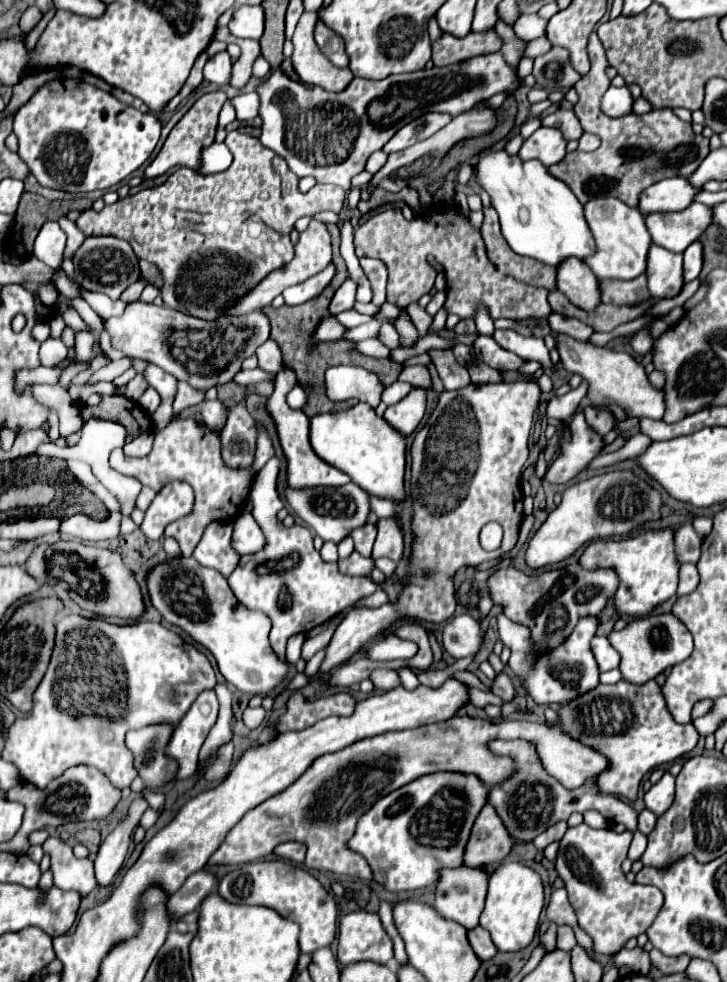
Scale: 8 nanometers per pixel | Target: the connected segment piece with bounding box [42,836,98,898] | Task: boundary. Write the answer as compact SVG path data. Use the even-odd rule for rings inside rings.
M48 838L42 844L44 854L50 856L50 870L54 876L54 886L62 890L74 890L86 898L98 884L94 880L92 862L74 856L72 846L60 838Z

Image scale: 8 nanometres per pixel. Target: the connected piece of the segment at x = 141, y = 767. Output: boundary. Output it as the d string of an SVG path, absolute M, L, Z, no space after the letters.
M146 726L126 734L126 746L136 756L136 768L140 778L146 782L146 788L158 788L164 782L174 778L174 760L164 756L164 748L172 736L172 726Z

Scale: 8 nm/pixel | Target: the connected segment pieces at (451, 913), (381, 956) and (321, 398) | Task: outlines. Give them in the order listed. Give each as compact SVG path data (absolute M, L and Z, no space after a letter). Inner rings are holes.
M446 868L440 872L436 886L434 908L440 916L462 924L466 930L478 926L478 918L484 910L488 876L482 868Z
M358 910L340 918L338 960L342 964L354 964L356 960L388 964L392 958L392 940L386 934L378 914Z
M328 224L328 230L330 230L333 251L332 264L336 266L336 276L332 278L332 282L318 296L314 296L312 300L308 300L304 304L298 304L298 306L280 306L278 310L272 310L272 308L264 310L266 316L268 316L268 320L270 320L270 326L272 326L270 338L274 342L278 342L280 350L282 350L282 356L284 356L284 366L288 366L288 368L292 368L296 372L298 382L316 382L316 394L304 406L304 412L308 416L316 416L318 412L338 412L338 410L350 408L350 406L332 406L332 402L328 400L326 390L324 390L324 370L328 366L336 366L336 364L362 366L362 368L366 368L370 372L376 372L376 376L382 380L384 386L394 384L398 380L400 372L402 372L402 364L398 364L398 362L394 362L390 358L370 358L370 356L364 356L364 354L360 354L356 350L354 342L350 342L350 340L336 340L336 342L318 342L318 340L314 340L314 332L316 332L320 320L326 318L326 316L330 316L328 310L330 298L334 296L336 288L339 288L348 278L346 265L339 251L341 241L340 230L338 230L336 224ZM314 368L324 368L324 370L314 370Z

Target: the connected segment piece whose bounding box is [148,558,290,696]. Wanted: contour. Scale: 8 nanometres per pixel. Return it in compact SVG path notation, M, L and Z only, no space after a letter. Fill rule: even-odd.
M194 558L168 560L150 572L148 590L152 606L162 618L180 626L198 644L206 646L214 654L220 674L240 692L268 696L288 676L290 664L280 660L268 644L270 618L242 606L232 594L226 578L216 570L200 566Z

